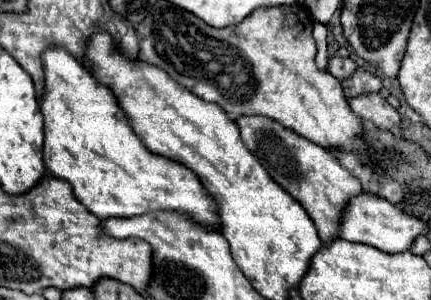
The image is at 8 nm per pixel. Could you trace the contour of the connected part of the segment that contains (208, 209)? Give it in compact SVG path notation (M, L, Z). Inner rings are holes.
M61 46L45 48L45 92L39 110L45 120L43 162L47 172L73 186L75 198L97 218L139 216L151 210L189 212L199 224L219 228L215 202L199 178L179 162L151 154L131 132L113 92L99 84Z

